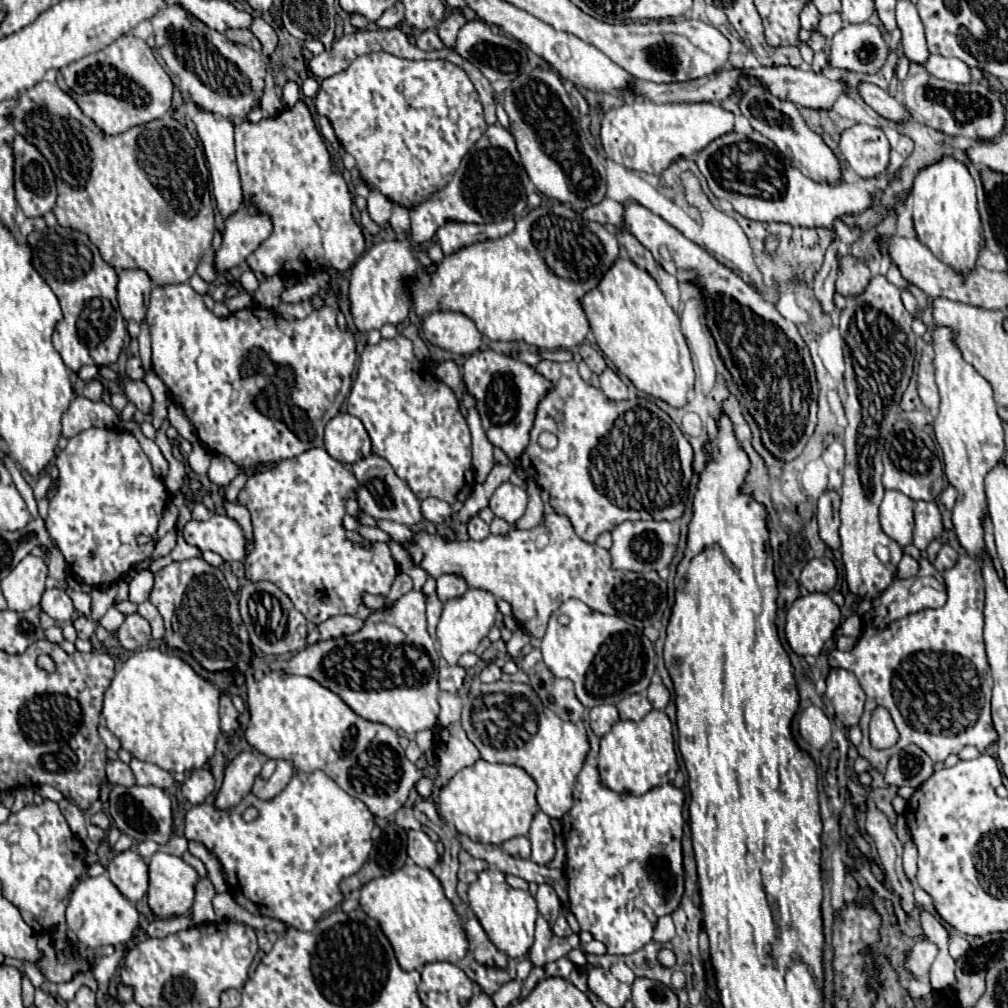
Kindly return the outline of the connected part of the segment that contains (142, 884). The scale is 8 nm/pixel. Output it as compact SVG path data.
M134 850L116 854L114 860L108 864L108 874L114 886L130 902L138 902L148 890L148 864Z

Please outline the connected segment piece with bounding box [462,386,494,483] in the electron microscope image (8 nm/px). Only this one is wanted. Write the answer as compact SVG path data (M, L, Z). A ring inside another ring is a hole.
M462 386L462 404L468 410L466 422L470 426L472 432L472 464L474 468L474 476L476 483L483 483L494 464L494 456L492 456L492 444L488 442L478 410L476 410L476 400L468 394L466 386Z

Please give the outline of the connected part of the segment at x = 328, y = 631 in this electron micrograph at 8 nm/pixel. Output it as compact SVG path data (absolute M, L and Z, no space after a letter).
M336 616L336 618L330 618L330 620L322 622L320 626L316 626L308 634L308 644L316 644L316 642L328 640L328 638L340 638L340 636L356 634L362 626L364 626L364 620L360 620L356 616Z

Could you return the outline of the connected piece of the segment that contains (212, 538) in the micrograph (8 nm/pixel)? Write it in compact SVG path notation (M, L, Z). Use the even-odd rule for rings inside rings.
M214 514L206 522L190 520L184 528L184 538L188 544L204 550L212 550L220 554L226 562L236 562L246 556L246 544L242 526L226 516L226 514Z

